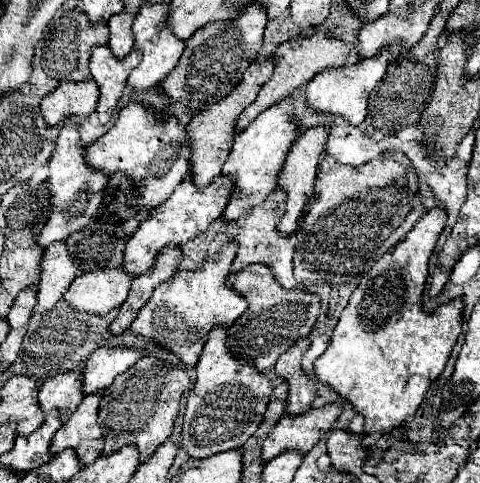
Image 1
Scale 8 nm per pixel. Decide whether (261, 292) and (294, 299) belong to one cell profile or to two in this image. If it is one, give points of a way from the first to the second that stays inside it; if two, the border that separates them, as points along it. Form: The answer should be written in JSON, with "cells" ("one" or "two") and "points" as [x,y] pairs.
{"cells":"one","points":[[278,293]]}

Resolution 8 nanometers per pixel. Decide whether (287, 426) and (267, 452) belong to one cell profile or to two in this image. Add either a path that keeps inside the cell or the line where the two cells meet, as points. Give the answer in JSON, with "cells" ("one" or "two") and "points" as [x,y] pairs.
{"cells":"one","points":[[268,452]]}

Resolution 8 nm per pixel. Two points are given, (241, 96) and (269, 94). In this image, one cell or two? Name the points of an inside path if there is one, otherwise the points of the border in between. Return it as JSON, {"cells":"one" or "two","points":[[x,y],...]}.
{"cells":"two","points":[[236,133],[235,124],[239,116],[245,111],[247,106],[255,102],[262,85],[268,81],[273,73],[274,62],[271,59]]}

